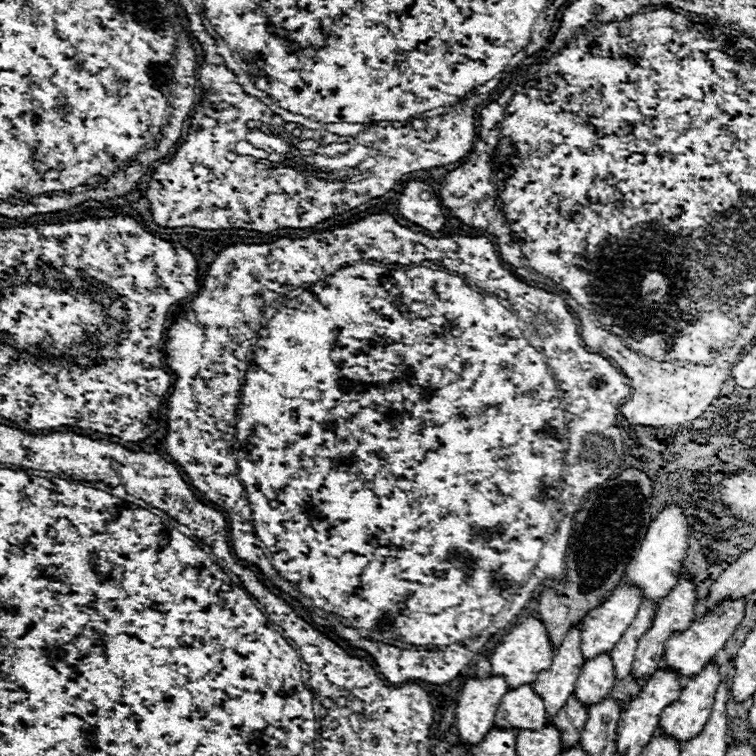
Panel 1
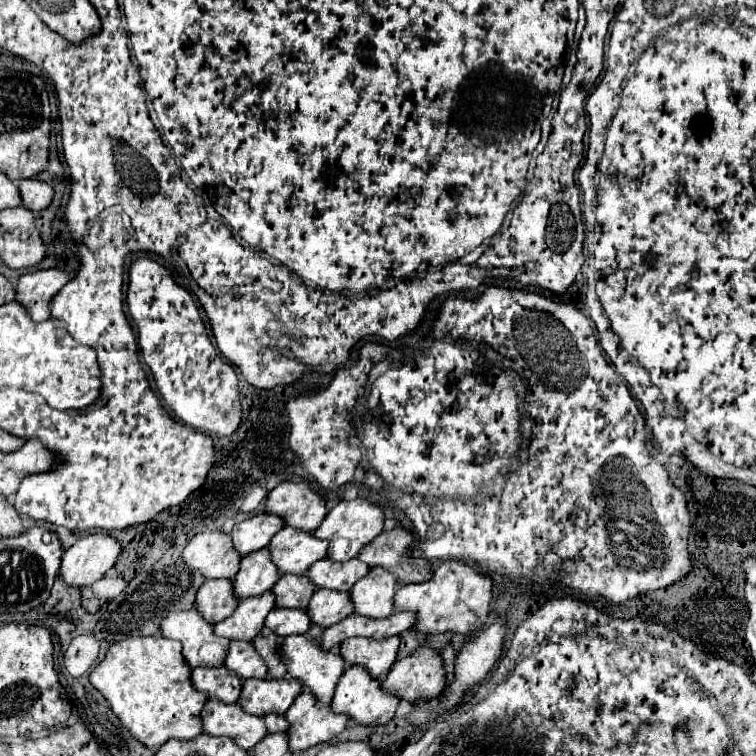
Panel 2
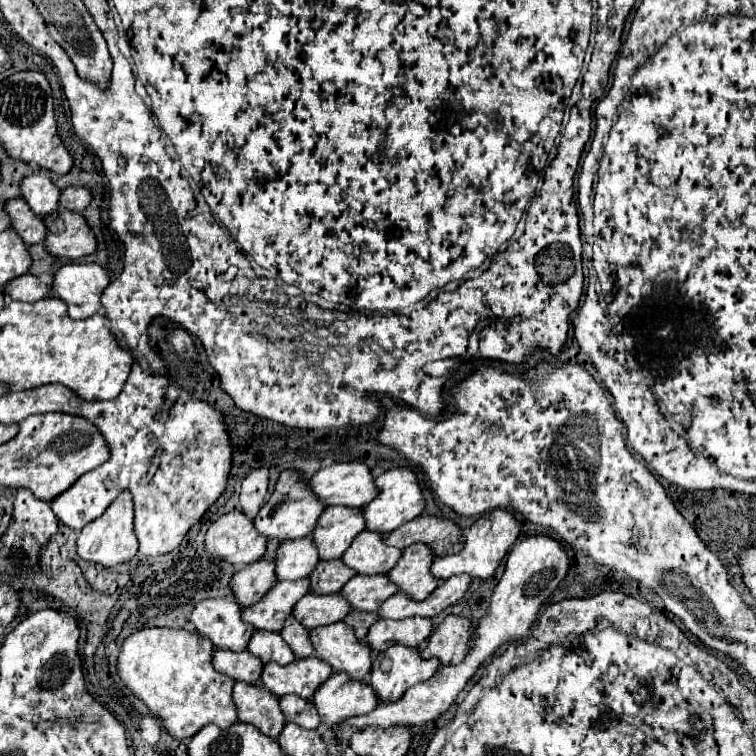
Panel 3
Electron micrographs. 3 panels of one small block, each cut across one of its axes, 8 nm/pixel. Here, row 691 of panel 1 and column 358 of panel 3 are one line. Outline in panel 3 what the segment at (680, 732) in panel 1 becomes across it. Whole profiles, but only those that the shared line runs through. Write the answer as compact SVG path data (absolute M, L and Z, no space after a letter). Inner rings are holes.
M332 674L314 692L314 706L324 724L342 724L348 718L372 712L378 704L374 690L366 682L350 680L344 674Z

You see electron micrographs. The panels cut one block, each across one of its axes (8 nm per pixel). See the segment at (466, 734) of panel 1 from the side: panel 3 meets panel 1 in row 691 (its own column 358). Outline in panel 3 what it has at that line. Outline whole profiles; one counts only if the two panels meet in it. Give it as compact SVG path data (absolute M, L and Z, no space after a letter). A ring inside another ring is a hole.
M336 462L318 470L308 486L324 506L362 508L378 492L364 462Z

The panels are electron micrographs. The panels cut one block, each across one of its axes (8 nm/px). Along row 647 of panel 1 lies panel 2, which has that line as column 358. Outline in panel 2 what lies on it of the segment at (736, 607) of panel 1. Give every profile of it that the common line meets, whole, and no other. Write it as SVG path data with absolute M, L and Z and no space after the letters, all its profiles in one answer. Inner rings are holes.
M350 666L350 668L344 670L342 678L336 684L336 692L334 692L334 698L332 698L332 704L330 704L332 712L348 714L356 724L362 724L362 726L388 724L394 718L396 706L398 706L398 698L384 694L380 690L378 680L370 678L366 668L362 668L362 666Z

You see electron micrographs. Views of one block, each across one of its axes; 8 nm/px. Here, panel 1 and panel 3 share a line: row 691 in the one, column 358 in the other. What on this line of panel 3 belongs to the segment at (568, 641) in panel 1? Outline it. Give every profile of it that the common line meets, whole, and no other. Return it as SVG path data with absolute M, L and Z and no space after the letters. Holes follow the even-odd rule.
M360 532L342 554L342 562L356 574L386 574L400 558L402 550L386 546L378 532Z

